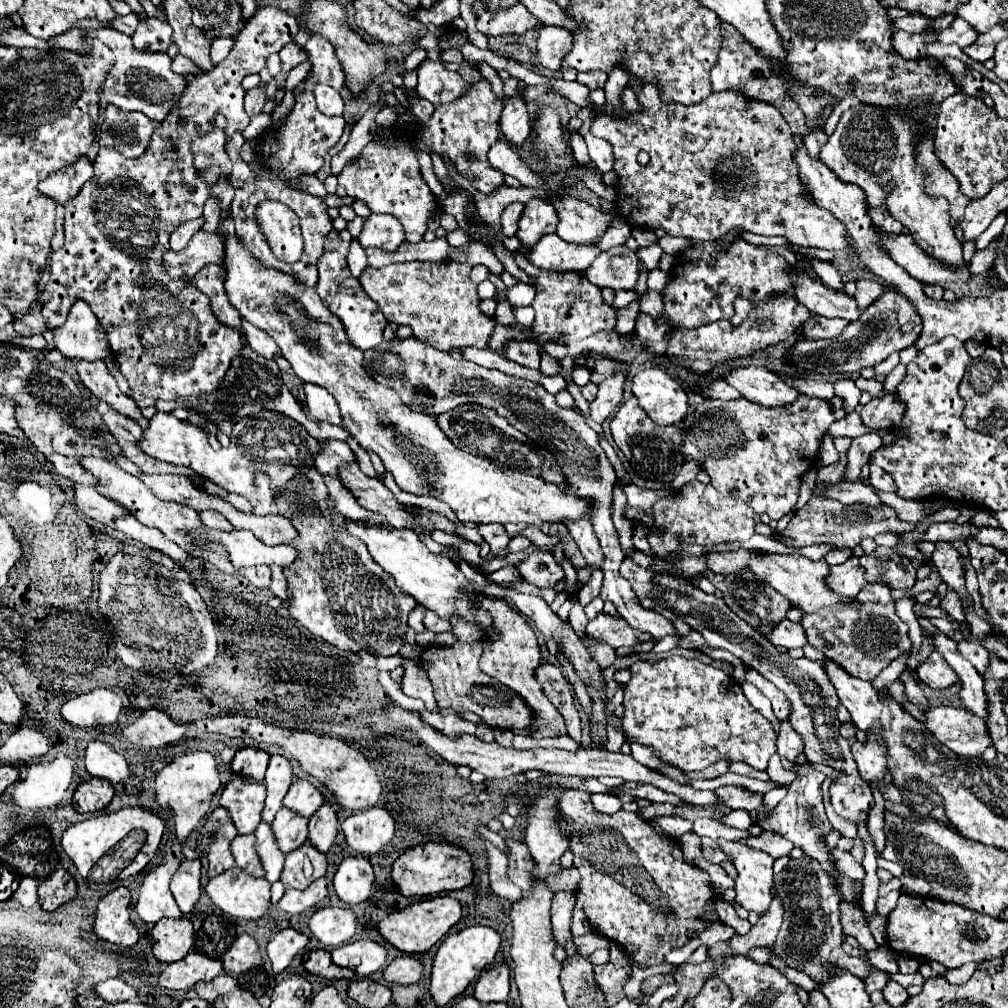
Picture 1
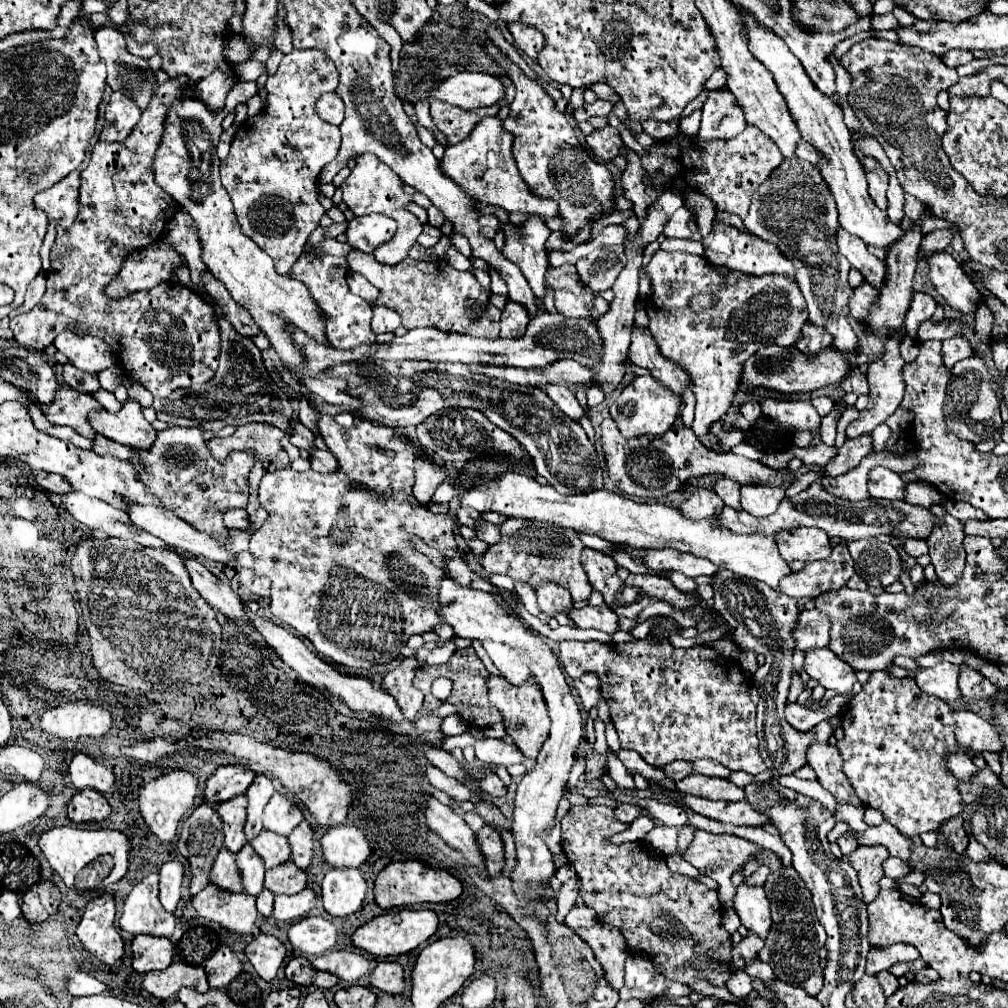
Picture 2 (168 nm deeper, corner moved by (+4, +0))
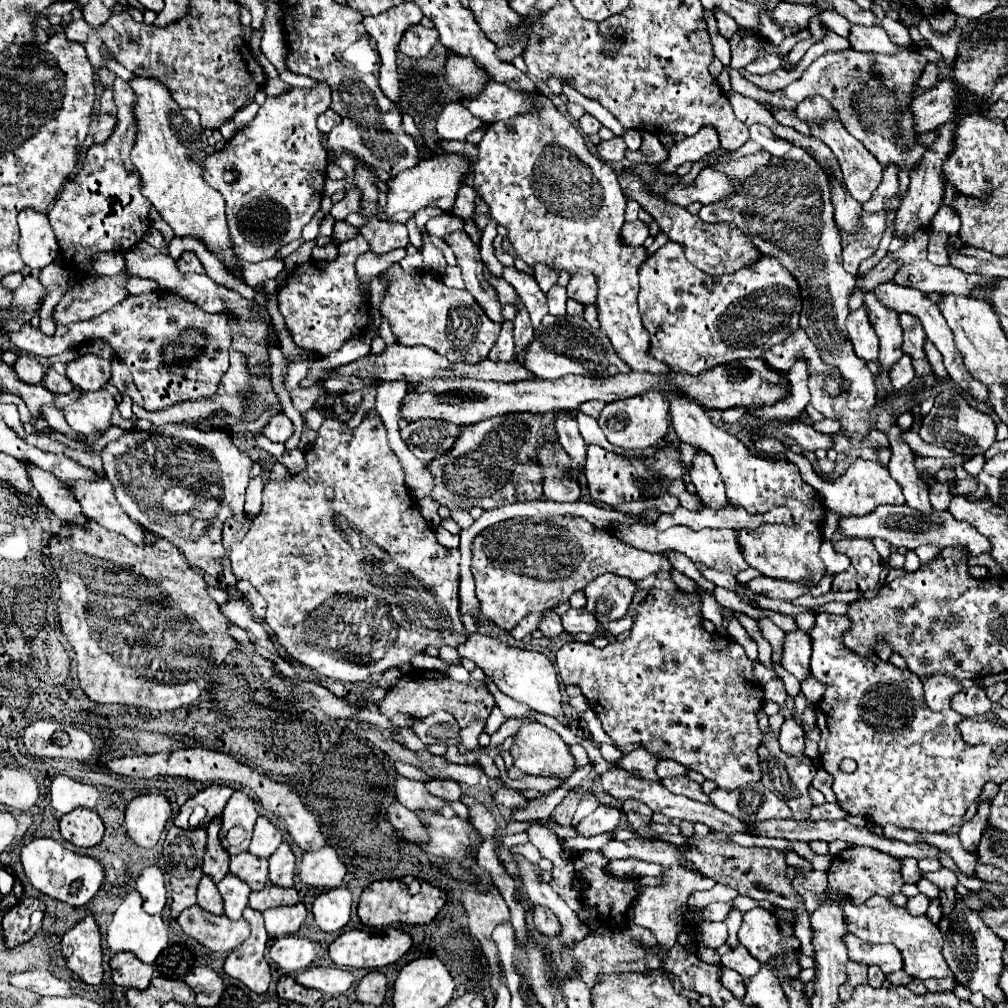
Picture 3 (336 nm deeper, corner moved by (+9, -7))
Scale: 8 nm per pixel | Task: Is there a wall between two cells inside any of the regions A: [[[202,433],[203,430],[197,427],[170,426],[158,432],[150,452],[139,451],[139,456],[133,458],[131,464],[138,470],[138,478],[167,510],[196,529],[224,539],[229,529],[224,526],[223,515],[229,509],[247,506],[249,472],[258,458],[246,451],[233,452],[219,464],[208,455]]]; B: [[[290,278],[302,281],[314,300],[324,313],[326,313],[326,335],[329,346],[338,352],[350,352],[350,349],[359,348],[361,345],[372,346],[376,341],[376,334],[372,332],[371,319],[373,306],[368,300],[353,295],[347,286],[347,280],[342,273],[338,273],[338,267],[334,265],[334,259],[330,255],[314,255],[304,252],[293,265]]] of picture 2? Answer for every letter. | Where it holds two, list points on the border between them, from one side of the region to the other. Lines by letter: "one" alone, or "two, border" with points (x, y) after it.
A: one
B: one

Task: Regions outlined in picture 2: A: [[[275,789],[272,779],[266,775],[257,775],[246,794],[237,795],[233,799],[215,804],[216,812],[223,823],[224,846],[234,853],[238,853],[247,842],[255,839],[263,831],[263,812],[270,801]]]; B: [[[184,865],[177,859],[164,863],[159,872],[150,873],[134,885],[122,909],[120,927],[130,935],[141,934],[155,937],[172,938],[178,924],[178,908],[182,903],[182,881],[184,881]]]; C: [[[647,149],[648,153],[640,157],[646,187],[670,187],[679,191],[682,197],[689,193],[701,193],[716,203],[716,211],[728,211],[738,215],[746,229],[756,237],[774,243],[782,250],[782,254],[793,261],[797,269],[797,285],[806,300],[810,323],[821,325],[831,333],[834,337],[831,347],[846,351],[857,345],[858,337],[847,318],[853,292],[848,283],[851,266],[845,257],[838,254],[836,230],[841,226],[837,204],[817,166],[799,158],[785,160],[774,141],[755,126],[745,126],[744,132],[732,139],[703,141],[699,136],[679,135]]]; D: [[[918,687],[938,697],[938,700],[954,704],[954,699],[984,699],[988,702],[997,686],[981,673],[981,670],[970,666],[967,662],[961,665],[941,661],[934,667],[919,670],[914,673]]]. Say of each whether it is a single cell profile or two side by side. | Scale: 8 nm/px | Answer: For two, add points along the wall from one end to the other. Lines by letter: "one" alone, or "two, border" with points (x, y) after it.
A: two, border (245, 794), (247, 807), (243, 833), (247, 841)
B: two, border (159, 872), (158, 898), (168, 911), (176, 913)
C: two, border (783, 158), (751, 196), (747, 214), (742, 219)
D: two, border (959, 666), (957, 684), (962, 698)

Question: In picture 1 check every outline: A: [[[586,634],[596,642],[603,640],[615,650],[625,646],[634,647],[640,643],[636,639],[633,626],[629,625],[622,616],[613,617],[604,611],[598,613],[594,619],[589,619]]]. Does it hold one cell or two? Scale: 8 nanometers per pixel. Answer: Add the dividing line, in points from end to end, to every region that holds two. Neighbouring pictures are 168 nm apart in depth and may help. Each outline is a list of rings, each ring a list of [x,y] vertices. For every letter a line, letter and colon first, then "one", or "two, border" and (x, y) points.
A: one

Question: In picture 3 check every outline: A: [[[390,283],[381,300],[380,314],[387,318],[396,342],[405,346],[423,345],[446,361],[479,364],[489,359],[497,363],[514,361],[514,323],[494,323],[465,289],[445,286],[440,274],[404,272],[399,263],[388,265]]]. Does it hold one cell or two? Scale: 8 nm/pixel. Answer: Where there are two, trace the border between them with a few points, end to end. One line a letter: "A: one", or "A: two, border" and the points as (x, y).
A: two, border (502, 325), (498, 336), (487, 354), (488, 358)

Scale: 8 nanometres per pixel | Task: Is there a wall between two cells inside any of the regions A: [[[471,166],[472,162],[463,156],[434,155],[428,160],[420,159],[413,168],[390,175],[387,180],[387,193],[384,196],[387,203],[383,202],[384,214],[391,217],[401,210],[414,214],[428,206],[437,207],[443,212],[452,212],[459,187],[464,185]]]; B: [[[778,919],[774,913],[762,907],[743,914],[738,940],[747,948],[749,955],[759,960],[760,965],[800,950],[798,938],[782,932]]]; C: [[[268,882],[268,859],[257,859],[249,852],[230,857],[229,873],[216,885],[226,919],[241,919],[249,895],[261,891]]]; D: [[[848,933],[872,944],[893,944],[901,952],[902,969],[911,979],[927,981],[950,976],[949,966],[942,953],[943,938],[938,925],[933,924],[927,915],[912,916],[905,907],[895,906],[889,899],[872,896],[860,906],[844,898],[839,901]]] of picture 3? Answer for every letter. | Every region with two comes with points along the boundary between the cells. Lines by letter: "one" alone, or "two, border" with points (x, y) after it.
A: one
B: one
C: two, border (229, 874), (235, 875), (252, 891)
D: one

